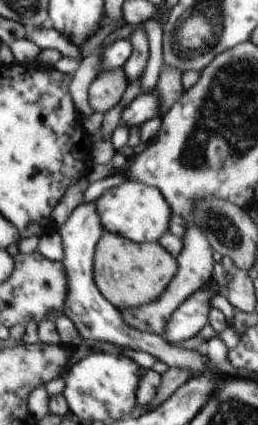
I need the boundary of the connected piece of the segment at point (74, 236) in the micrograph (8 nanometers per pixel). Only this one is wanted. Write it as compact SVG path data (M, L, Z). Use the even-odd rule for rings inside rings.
M96 202L81 203L68 216L67 222L59 228L53 228L61 235L64 248L64 259L62 263L66 268L68 295L65 301L64 314L66 320L73 321L80 338L87 339L89 342L109 341L114 345L122 346L136 351L148 352L156 356L167 366L188 368L192 372L192 378L202 375L206 371L208 358L201 355L198 351L180 349L168 343L161 335L144 333L140 330L131 328L122 318L117 307L114 307L97 288L94 281L94 250L97 242L105 231L102 220L100 219Z

